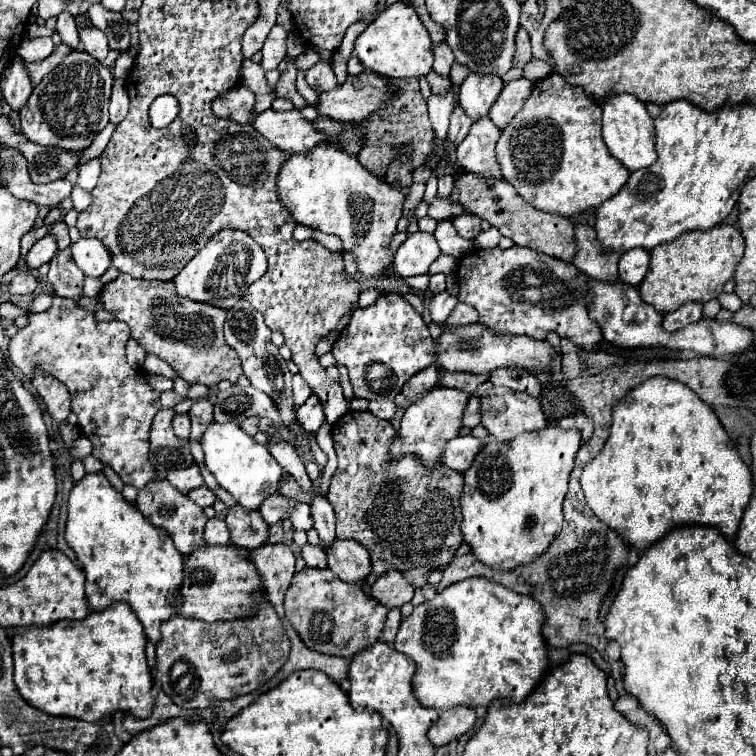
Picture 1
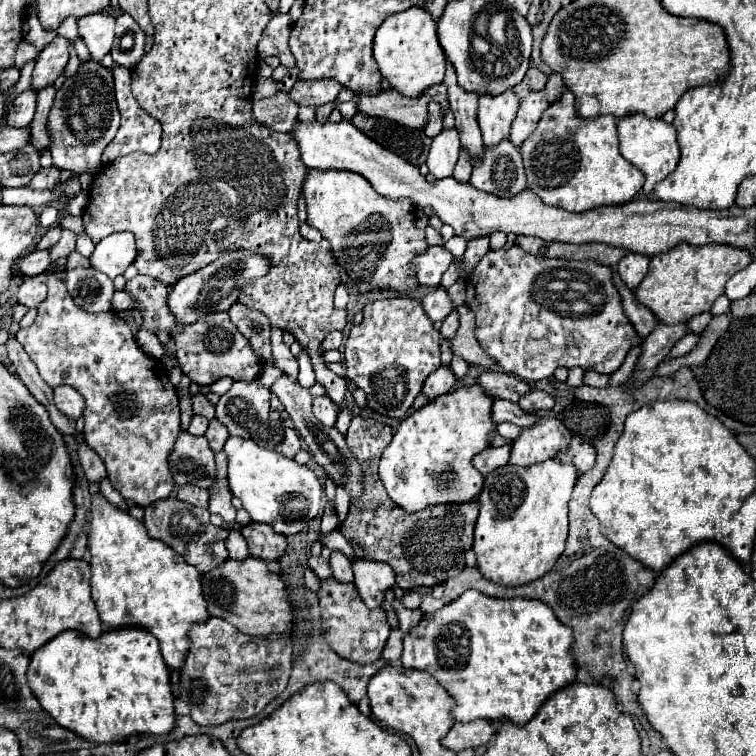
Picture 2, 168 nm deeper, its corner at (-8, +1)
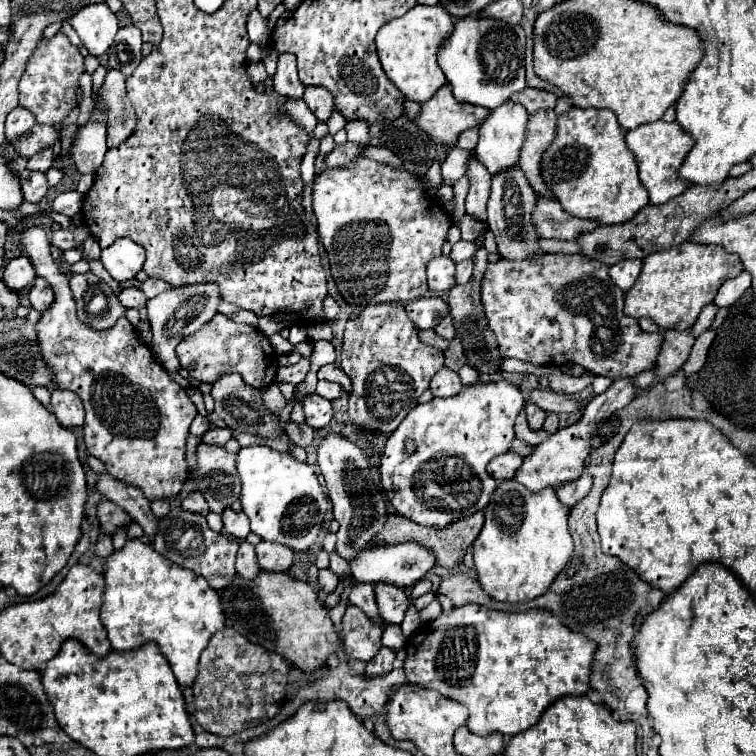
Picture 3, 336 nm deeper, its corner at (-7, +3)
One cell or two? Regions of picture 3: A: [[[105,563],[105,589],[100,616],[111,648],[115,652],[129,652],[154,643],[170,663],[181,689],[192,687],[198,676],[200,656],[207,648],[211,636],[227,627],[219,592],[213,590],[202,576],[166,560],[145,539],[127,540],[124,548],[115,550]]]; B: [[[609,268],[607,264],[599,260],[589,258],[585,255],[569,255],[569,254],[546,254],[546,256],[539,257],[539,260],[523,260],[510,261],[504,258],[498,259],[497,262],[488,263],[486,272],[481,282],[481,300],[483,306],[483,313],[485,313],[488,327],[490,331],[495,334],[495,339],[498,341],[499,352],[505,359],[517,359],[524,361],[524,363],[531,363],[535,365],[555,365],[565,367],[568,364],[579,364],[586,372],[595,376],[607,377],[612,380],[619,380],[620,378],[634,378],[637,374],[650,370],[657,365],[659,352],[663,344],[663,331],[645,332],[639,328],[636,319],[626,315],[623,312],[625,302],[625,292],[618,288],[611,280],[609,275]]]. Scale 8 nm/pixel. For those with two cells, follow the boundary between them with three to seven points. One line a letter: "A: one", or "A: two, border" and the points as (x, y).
A: one
B: one

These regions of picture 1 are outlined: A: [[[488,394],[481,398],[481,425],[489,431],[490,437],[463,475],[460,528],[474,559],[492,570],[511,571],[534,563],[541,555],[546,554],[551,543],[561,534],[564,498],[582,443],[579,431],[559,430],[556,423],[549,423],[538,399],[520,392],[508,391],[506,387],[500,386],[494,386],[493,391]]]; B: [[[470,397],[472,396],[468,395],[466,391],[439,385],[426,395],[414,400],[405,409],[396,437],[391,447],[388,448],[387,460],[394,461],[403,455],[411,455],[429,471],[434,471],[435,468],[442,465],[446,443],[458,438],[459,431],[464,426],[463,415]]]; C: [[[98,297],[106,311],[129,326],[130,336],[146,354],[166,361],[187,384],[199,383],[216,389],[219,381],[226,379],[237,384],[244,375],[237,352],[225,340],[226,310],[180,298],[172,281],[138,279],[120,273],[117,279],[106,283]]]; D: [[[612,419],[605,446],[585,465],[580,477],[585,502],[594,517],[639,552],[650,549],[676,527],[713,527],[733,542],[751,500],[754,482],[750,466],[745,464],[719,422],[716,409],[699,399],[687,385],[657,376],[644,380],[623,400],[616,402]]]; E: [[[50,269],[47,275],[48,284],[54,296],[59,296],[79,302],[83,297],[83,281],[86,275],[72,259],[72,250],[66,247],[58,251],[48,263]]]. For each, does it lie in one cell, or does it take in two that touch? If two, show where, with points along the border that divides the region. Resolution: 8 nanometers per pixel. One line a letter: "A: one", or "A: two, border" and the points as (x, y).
A: two, border (549, 423), (540, 430), (523, 433), (509, 442), (496, 442), (490, 436)
B: one
C: one
D: one
E: one

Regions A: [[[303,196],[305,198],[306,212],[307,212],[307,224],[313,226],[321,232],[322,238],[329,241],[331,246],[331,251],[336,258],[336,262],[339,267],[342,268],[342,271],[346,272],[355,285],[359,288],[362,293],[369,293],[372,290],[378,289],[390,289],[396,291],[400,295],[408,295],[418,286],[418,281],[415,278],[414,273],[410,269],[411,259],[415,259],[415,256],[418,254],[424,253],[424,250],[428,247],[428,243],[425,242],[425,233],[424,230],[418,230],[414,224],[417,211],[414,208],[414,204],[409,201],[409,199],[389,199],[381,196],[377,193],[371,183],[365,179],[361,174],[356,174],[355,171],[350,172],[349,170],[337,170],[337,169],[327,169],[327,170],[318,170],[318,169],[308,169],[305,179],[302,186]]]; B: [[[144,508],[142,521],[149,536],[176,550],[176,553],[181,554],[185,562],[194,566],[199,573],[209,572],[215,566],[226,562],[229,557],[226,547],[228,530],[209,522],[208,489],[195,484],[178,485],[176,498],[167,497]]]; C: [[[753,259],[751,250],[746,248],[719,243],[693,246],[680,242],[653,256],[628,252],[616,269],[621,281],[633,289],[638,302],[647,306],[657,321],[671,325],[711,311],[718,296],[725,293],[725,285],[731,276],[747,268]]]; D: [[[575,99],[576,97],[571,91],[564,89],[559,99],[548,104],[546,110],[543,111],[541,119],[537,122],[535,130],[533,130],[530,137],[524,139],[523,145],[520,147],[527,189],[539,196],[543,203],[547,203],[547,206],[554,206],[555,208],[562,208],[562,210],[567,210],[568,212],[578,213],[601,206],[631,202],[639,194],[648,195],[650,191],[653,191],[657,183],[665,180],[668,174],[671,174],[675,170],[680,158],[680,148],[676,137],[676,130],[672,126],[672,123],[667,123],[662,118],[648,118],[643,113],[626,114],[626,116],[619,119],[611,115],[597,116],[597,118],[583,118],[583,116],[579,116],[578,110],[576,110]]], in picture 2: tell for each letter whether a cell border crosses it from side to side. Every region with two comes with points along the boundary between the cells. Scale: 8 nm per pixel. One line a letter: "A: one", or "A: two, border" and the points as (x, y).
A: one
B: two, border (176, 498), (178, 497), (183, 501), (207, 509)
C: two, border (650, 256), (648, 270), (634, 290)
D: two, border (617, 119), (615, 124), (619, 152), (644, 175), (641, 193)

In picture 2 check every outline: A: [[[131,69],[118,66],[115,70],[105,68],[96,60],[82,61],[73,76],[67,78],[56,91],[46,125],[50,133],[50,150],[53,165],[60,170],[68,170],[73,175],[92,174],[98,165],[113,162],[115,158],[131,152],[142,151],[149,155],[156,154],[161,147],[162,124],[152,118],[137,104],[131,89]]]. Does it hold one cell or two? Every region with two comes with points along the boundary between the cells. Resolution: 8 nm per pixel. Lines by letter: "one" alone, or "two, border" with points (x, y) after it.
A: two, border (112, 70), (113, 97), (119, 113), (119, 125), (101, 154), (102, 163)

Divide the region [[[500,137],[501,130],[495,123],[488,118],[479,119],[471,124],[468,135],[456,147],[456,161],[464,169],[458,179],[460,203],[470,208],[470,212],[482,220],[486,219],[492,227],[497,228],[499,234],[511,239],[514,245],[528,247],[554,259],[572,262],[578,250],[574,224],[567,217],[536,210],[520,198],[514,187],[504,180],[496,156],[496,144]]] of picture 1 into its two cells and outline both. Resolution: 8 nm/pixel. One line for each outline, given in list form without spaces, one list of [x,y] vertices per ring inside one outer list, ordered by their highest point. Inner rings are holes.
[[[479,119],[472,123],[468,135],[456,147],[455,153],[464,172],[489,181],[504,180],[499,160],[496,156],[496,144],[501,130],[490,119]]]
[[[463,172],[458,179],[460,191],[460,203],[470,212],[479,216],[497,228],[499,234],[507,237],[520,247],[528,247],[539,253],[572,262],[577,254],[575,226],[567,217],[560,217],[552,213],[544,213],[529,205],[520,195],[514,191],[514,187],[508,181],[478,178],[476,175]]]

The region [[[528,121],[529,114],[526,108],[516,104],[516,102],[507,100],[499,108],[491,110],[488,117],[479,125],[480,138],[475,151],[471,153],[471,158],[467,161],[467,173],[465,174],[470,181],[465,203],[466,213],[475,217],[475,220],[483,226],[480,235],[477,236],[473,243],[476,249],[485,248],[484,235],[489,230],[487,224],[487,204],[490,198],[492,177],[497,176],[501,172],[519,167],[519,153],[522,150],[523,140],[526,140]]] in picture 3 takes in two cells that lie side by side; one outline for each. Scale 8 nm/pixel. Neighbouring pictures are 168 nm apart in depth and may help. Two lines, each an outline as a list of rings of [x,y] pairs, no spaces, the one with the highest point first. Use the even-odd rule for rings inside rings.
[[[507,100],[499,108],[491,110],[488,117],[479,125],[480,138],[474,153],[492,177],[519,167],[519,153],[522,150],[523,140],[526,140],[528,121],[529,114],[526,108]]]
[[[471,153],[471,158],[467,161],[467,173],[465,174],[470,181],[469,192],[466,198],[465,210],[469,216],[475,217],[483,228],[480,235],[473,243],[476,249],[485,248],[484,238],[489,227],[487,224],[487,204],[491,192],[492,175],[487,171],[486,166],[480,163],[475,153]]]

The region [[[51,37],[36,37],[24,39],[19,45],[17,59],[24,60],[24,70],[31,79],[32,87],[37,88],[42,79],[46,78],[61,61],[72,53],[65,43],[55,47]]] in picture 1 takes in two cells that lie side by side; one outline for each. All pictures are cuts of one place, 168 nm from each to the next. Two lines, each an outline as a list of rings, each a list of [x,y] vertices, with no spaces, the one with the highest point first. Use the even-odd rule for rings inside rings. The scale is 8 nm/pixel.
[[[24,37],[19,45],[17,59],[24,62],[43,62],[56,49],[53,43],[51,37],[36,37],[36,39]]]
[[[62,43],[43,62],[24,62],[24,70],[27,71],[28,78],[31,79],[32,87],[37,88],[39,83],[42,83],[42,79],[53,72],[55,67],[58,67],[69,53],[72,53],[72,50],[67,48],[65,43]]]

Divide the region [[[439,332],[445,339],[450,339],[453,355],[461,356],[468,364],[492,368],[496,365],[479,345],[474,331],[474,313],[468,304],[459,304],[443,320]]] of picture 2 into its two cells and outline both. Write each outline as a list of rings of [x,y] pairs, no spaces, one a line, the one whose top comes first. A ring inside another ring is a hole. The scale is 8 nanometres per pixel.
[[[459,304],[456,309],[460,318],[457,334],[450,339],[453,355],[461,356],[468,364],[480,365],[484,368],[492,368],[496,365],[493,358],[488,357],[479,345],[474,331],[474,313],[468,304]]]
[[[453,309],[451,313],[448,314],[447,318],[443,320],[443,323],[441,324],[441,328],[439,329],[439,332],[442,337],[445,339],[451,339],[455,334],[457,334],[457,330],[460,325],[460,318],[457,314],[456,310]]]

